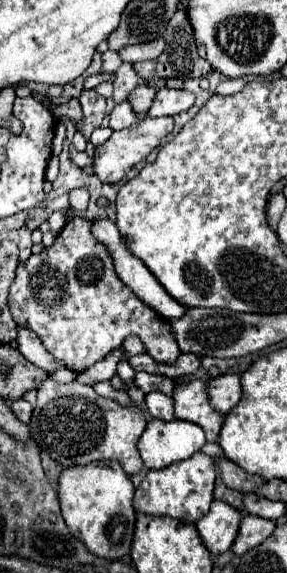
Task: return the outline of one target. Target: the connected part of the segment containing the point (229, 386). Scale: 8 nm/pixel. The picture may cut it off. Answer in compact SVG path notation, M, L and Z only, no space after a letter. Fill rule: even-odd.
M221 374L209 382L209 398L213 408L217 408L221 414L227 414L241 398L241 376Z

